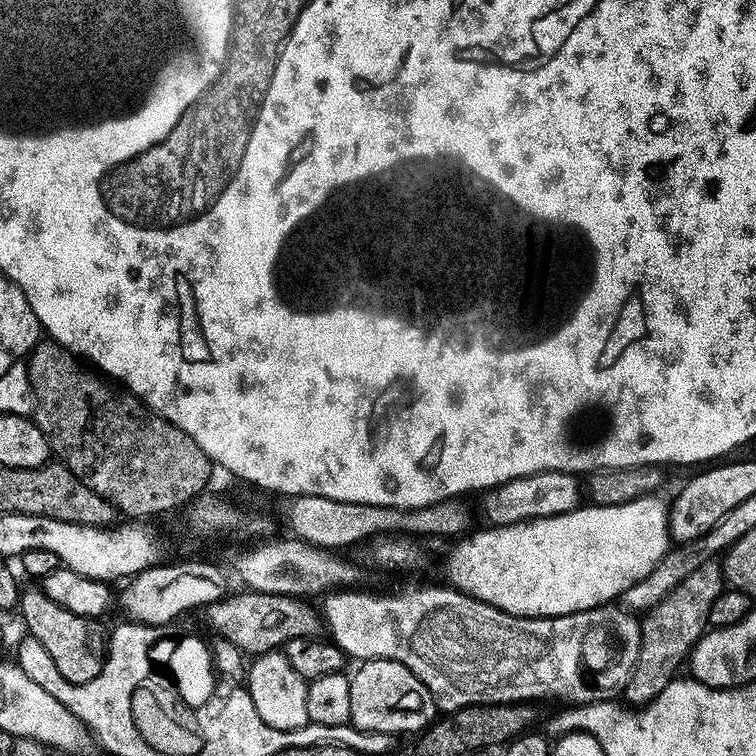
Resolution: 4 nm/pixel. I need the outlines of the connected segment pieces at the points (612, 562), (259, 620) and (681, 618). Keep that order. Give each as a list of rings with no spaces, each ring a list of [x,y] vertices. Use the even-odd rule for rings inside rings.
[[[649,494],[641,496],[638,500],[631,500],[625,504],[597,504],[595,506],[580,506],[575,511],[564,512],[560,516],[542,517],[531,519],[525,523],[512,524],[505,527],[488,526],[485,532],[476,532],[465,535],[461,544],[452,548],[444,568],[448,571],[447,583],[459,592],[465,592],[467,596],[473,596],[475,600],[486,602],[490,606],[500,608],[509,612],[511,616],[522,616],[525,618],[555,618],[558,616],[570,616],[573,612],[592,612],[599,604],[608,604],[612,599],[623,597],[627,588],[632,588],[639,580],[644,580],[646,574],[650,574],[659,562],[670,551],[670,537],[668,535],[668,513],[670,511],[667,503],[659,500],[659,495]]]
[[[240,590],[237,596],[229,595],[206,608],[208,624],[219,639],[229,640],[240,652],[255,658],[264,652],[277,651],[295,636],[316,636],[322,620],[312,613],[311,603],[294,596],[279,596],[265,592]]]
[[[709,562],[694,570],[694,574],[686,577],[661,604],[648,609],[640,624],[640,650],[636,653],[636,663],[622,689],[623,699],[629,705],[648,704],[659,692],[666,690],[671,680],[677,679],[677,672],[685,667],[692,655],[692,647],[709,631],[710,606],[714,606],[714,598],[725,588],[721,565]]]

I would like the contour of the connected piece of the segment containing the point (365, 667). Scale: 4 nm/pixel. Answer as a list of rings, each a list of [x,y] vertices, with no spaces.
[[[365,660],[350,676],[350,723],[363,732],[381,732],[400,738],[407,732],[419,734],[437,719],[436,699],[402,662]]]

